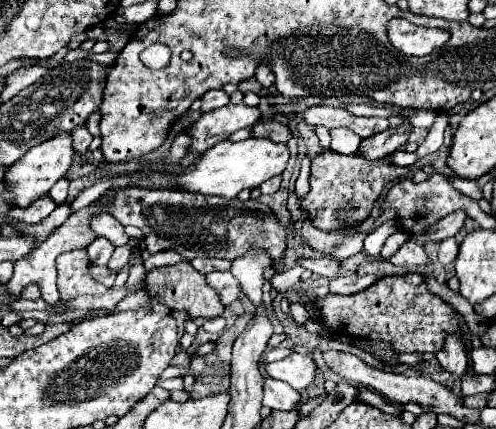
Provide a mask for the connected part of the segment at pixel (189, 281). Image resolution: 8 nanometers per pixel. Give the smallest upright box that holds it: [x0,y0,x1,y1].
[146,262,224,318]

